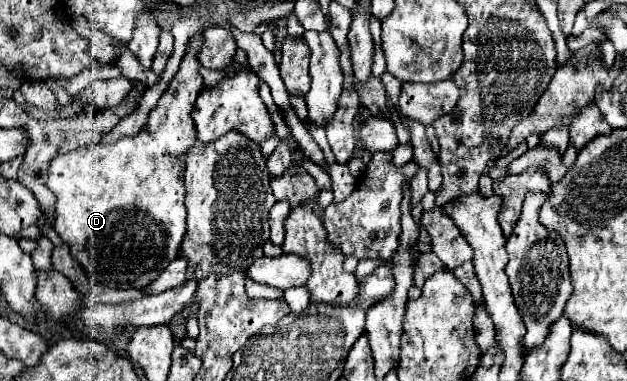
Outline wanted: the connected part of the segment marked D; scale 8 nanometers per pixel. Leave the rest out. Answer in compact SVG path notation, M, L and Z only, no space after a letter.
M205 23L203 29L191 37L187 45L187 53L181 59L179 71L169 81L167 91L161 95L157 107L151 109L149 121L135 139L121 137L109 145L79 147L75 151L57 155L51 161L47 187L57 197L53 227L61 237L61 241L69 243L71 255L85 267L93 283L101 283L105 287L115 287L115 289L147 287L175 257L179 257L181 241L185 237L183 155L187 147L197 141L197 131L191 115L193 103L203 87L203 77L199 73L201 63L197 53L203 45L203 31L209 27L213 27L213 23Z

